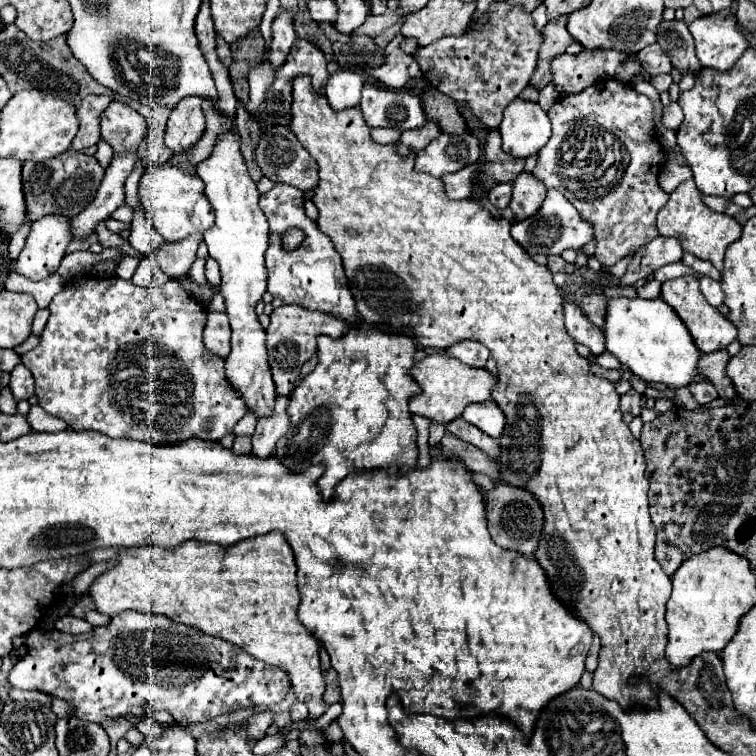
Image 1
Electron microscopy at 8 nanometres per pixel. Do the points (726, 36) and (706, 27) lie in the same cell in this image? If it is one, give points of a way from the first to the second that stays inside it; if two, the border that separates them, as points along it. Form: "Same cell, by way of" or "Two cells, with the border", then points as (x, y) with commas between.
Same cell, by way of (713, 34)

